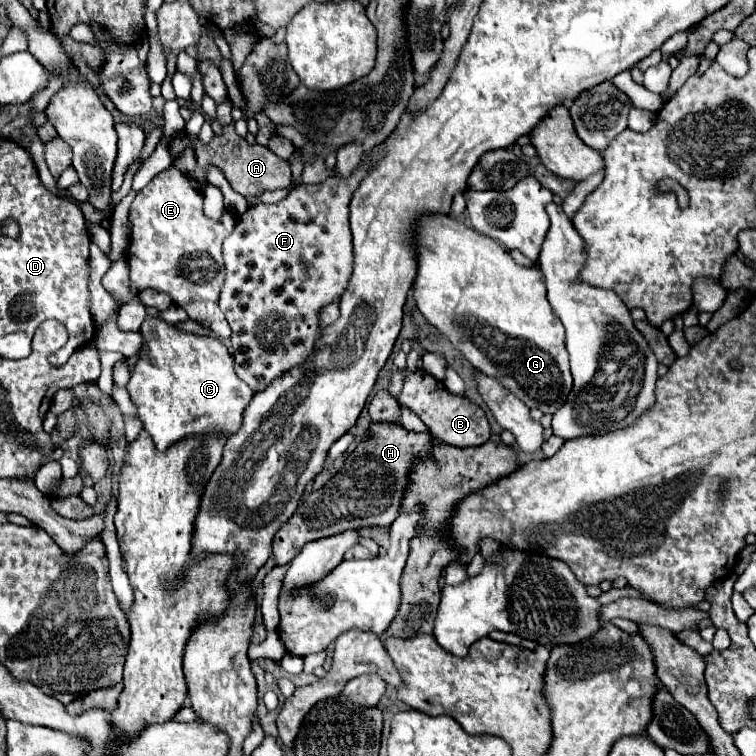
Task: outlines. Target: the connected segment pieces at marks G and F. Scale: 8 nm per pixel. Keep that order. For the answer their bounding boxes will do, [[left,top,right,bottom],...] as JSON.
[[413,213,573,413],[219,143,385,393]]

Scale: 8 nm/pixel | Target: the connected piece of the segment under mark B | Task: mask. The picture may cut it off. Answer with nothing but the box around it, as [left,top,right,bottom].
[399,371,491,447]

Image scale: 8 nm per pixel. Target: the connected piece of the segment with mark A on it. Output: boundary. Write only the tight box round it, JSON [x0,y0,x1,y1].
[167,125,291,197]

